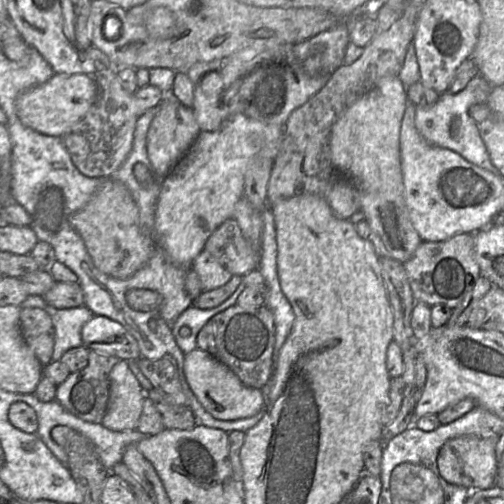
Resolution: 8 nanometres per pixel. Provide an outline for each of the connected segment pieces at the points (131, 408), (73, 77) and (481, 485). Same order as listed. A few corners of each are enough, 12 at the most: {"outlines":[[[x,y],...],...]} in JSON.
{"outlines":[[[125,360],[110,372],[102,425],[137,430],[146,392]],[[54,73],[18,97],[26,127],[63,137],[97,97],[92,75]],[[463,435],[441,447],[441,476],[470,491],[496,483],[496,440]]]}

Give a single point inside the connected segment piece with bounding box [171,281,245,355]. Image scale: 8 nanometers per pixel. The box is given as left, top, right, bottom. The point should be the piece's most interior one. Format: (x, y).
(186, 328)

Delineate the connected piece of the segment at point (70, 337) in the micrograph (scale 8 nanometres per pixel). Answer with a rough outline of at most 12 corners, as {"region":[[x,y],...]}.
{"region":[[42,296],[21,308],[40,308],[55,329],[51,362],[83,346],[81,331],[94,313],[85,305],[58,309]]}

